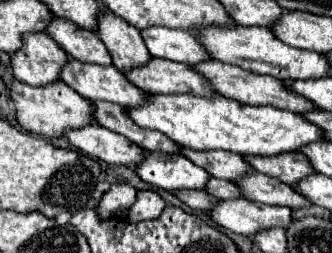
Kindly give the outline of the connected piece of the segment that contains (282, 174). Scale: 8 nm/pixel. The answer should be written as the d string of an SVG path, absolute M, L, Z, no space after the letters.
M284 152L284 156L272 156L272 160L268 160L268 156L244 156L244 160L248 160L256 172L268 174L286 184L296 184L304 176L316 174L300 152Z

